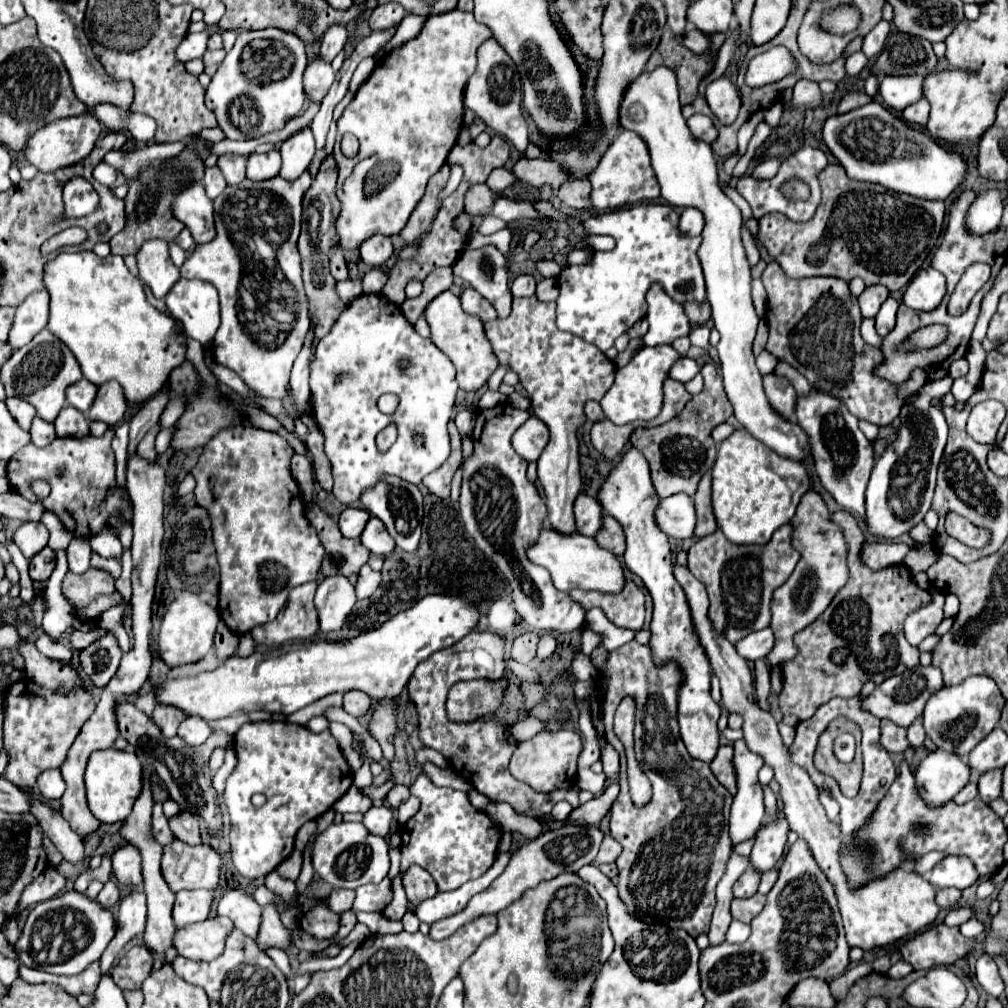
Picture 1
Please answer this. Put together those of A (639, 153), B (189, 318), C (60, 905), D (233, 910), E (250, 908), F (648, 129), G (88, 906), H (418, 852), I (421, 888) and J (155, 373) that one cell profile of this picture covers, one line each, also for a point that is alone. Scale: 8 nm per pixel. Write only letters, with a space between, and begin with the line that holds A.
A
B
C G
D E
F
H
I
J

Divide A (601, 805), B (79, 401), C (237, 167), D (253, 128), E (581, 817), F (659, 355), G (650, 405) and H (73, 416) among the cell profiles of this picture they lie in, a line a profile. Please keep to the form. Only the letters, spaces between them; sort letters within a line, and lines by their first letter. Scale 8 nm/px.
A E
B
C
D
F G
H

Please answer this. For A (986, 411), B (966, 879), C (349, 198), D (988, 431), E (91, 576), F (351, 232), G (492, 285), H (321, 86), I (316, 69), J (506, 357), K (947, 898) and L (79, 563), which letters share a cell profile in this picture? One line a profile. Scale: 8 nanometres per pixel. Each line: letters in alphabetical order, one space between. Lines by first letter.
A D
B
C F
E
G
H I
J
K
L

